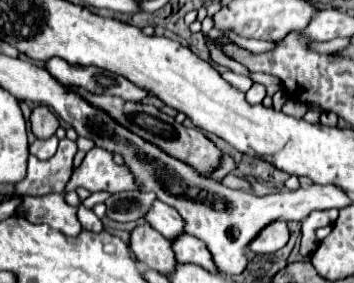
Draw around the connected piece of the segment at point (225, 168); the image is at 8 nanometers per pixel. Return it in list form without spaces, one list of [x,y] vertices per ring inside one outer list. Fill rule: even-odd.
[[[222,154],[222,160],[220,160],[220,166],[214,170],[214,172],[210,172],[210,174],[206,174],[206,176],[210,176],[210,178],[214,178],[214,180],[222,180],[222,178],[226,178],[232,170],[236,168],[236,162],[234,162],[234,158],[230,156],[230,154]]]

